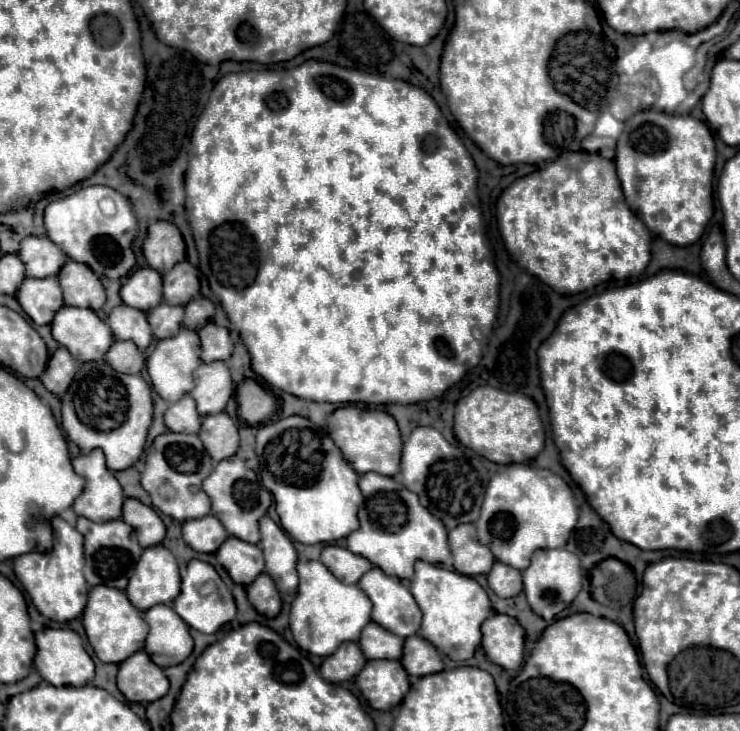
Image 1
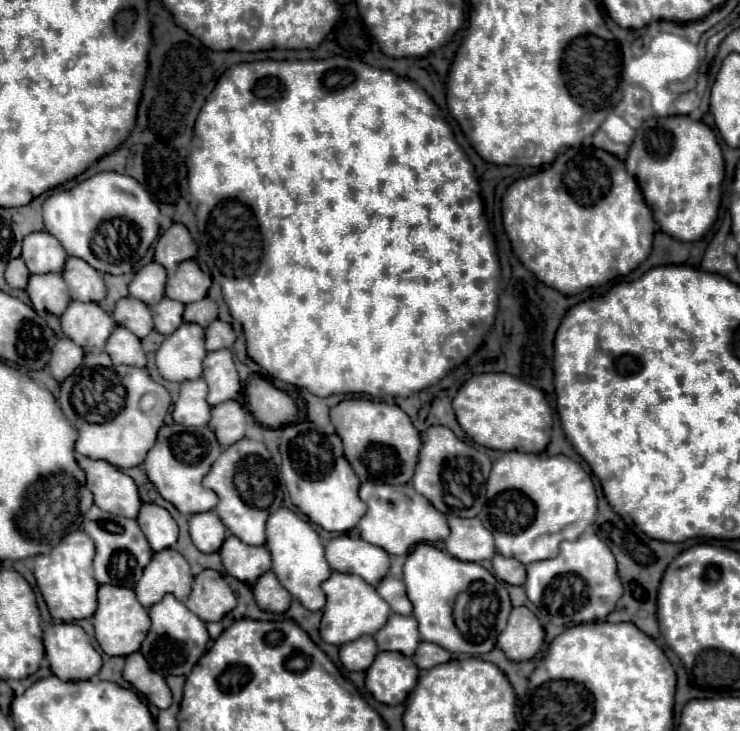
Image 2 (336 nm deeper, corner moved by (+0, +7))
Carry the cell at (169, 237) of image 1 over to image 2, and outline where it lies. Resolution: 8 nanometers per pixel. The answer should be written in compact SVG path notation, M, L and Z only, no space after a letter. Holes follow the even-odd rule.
M172 224L156 242L156 254L154 260L162 264L164 268L172 270L180 262L194 258L198 254L198 246L192 240L190 232L184 224Z

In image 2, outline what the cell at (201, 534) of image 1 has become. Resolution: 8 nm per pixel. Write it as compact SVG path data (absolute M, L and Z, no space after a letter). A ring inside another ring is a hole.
M214 510L194 514L190 518L190 536L196 548L202 552L218 552L226 538L226 528Z

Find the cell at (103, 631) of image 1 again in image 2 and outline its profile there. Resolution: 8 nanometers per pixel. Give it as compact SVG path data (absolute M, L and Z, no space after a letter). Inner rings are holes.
M104 584L98 590L98 608L94 614L94 628L96 628L96 640L108 656L128 656L138 652L142 640L146 638L146 632L150 628L148 610L142 608L142 604L138 604L132 588Z

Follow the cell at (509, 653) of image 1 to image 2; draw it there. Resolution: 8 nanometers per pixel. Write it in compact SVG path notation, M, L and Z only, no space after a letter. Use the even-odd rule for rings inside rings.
M512 608L506 630L498 636L496 646L504 650L510 660L522 662L536 656L544 644L544 628L538 618L526 608Z

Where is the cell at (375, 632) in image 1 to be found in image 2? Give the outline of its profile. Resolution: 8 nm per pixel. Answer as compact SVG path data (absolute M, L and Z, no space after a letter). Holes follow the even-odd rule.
M392 614L386 626L374 636L380 650L396 650L404 656L414 656L420 644L418 622L414 616L400 616Z

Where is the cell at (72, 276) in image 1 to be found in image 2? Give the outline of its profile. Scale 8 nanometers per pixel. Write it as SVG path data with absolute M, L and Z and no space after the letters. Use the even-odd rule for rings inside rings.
M68 258L62 276L70 288L72 300L102 302L106 298L106 286L104 286L102 274L98 270L90 268L90 264L86 264L86 260Z

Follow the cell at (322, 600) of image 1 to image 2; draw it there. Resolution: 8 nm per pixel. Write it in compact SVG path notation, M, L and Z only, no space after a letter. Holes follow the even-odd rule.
M332 572L332 576L322 582L322 590L326 592L326 608L320 624L320 636L328 644L346 644L350 640L356 640L364 634L376 634L382 624L390 618L390 606L378 596L376 588L366 584L360 576L340 574Z

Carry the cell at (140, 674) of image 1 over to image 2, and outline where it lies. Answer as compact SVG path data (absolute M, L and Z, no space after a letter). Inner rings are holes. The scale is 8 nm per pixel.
M134 652L126 658L124 680L130 682L140 694L146 696L146 700L150 704L154 704L160 710L168 708L172 704L172 694L170 694L166 680L146 664L146 660L140 652Z

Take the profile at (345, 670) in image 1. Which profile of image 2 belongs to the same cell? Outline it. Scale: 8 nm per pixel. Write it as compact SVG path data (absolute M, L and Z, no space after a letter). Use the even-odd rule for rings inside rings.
M360 636L340 646L340 662L346 670L366 670L378 654L374 636Z

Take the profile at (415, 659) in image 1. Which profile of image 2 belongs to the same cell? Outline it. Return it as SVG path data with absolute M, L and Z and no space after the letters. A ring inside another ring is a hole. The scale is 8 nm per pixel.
M420 642L418 652L414 654L414 662L418 668L434 668L438 664L444 664L452 658L450 652L446 652L442 646L432 642Z

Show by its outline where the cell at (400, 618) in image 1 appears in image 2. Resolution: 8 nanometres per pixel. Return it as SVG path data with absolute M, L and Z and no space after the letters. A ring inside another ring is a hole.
M386 576L380 584L378 584L378 594L390 604L394 614L402 614L402 616L410 616L412 614L412 604L406 596L406 586L402 580Z

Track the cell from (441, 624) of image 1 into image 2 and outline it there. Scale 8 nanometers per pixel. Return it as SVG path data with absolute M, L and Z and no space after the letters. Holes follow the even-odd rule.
M418 544L406 558L404 584L408 590L408 598L414 604L414 618L418 620L422 640L434 642L448 652L474 656L486 654L496 646L496 638L500 636L502 628L506 628L506 620L512 610L508 590L504 582L496 580L480 564L454 560L454 556L438 550L432 544ZM472 584L474 592L470 592L470 602L466 604L466 608L458 610L458 596L462 592L468 592Z

